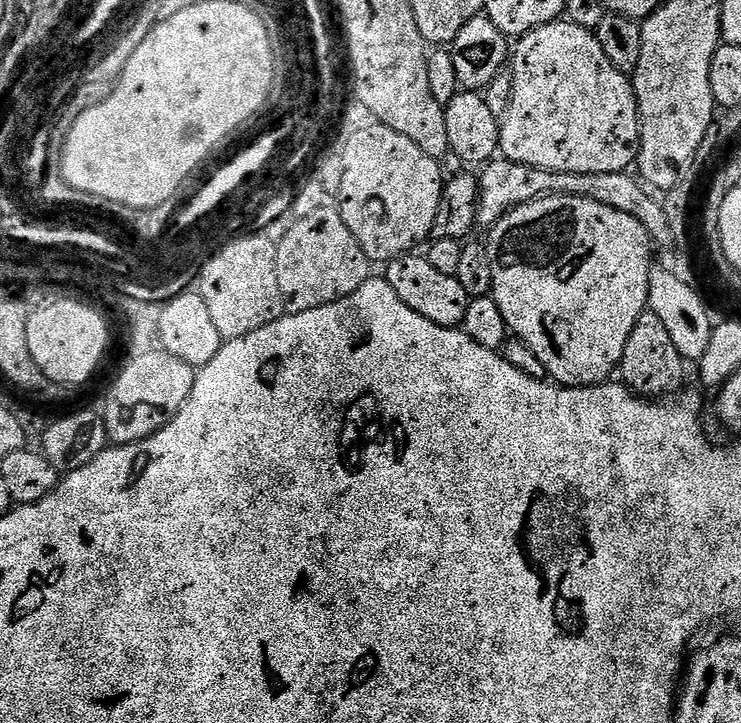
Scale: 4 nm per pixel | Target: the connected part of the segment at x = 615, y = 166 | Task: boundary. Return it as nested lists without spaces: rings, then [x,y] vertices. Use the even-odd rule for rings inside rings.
[[[561,18],[515,41],[510,56],[512,93],[500,120],[499,155],[514,163],[566,174],[614,174],[629,171],[640,155],[640,116],[632,81],[606,58],[595,31]]]

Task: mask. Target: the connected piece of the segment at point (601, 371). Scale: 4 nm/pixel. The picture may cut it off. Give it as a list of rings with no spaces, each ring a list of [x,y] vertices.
[[[560,195],[560,210],[518,210],[514,208],[505,213],[487,234],[489,236],[486,238],[486,245],[490,266],[493,268],[490,295],[494,302],[498,302],[498,310],[502,310],[502,318],[508,324],[509,333],[513,337],[517,336],[532,351],[533,358],[553,376],[549,377],[557,385],[565,388],[589,388],[595,384],[605,383],[611,377],[608,375],[619,369],[624,357],[626,342],[630,342],[630,334],[638,318],[648,308],[648,283],[654,267],[654,261],[652,261],[654,243],[646,227],[642,226],[638,218],[631,217],[630,214],[620,210],[611,209],[610,206],[602,205],[588,197]]]

